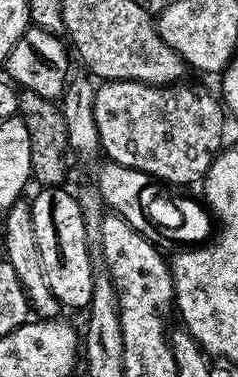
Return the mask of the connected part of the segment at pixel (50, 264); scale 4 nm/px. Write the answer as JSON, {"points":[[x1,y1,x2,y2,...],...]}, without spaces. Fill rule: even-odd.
{"points":[[49,186,38,192,40,194,36,198,30,199,30,204,33,212,33,228,37,231,37,248,41,248,41,264,45,264,45,280,49,280,49,288,53,288,53,296,57,296,60,307,72,306,73,309,82,311,90,307,96,275,91,274,91,254,87,251,89,249,87,229,79,207,79,199,63,186]]}

